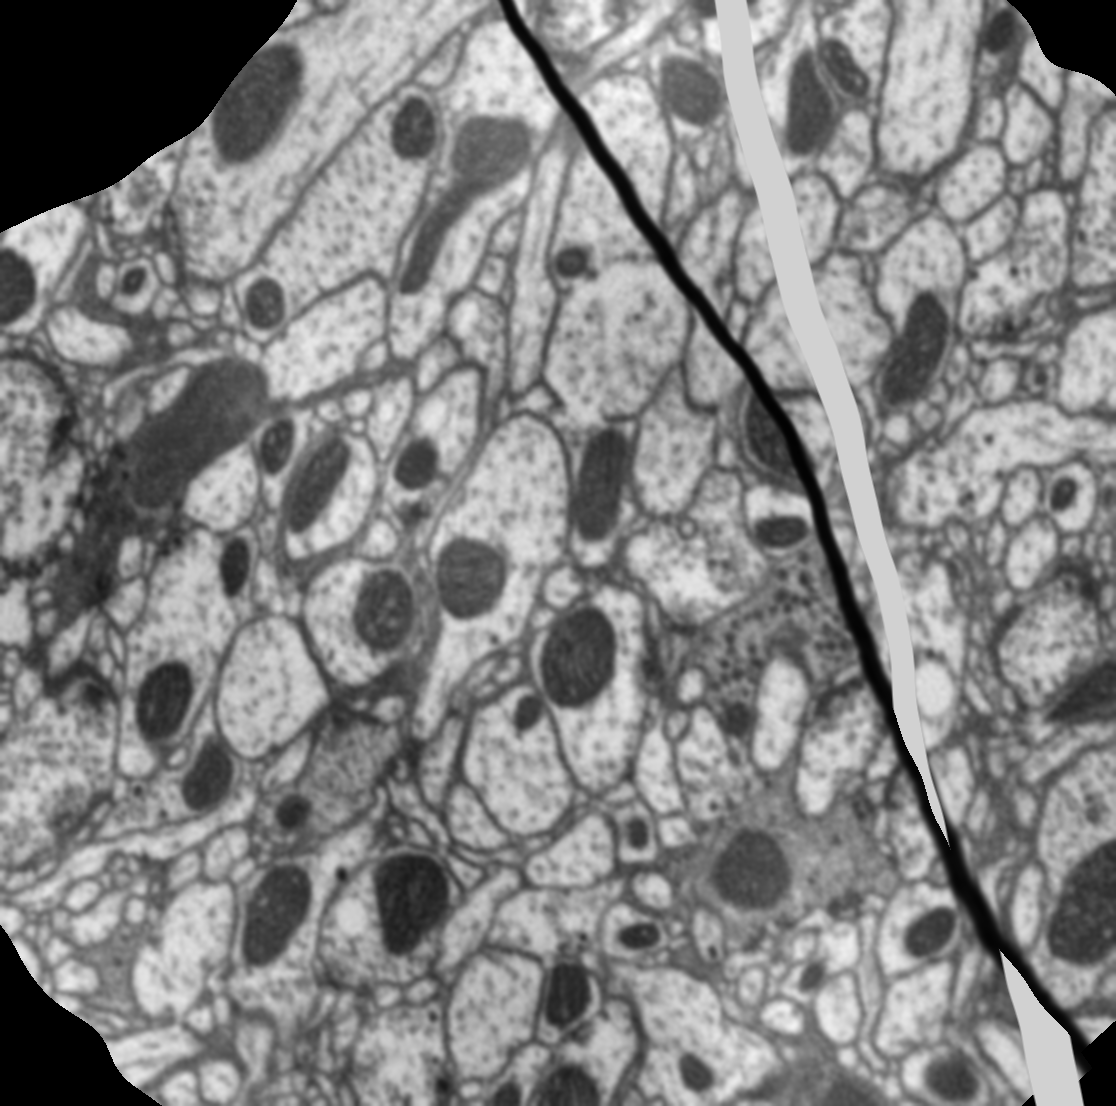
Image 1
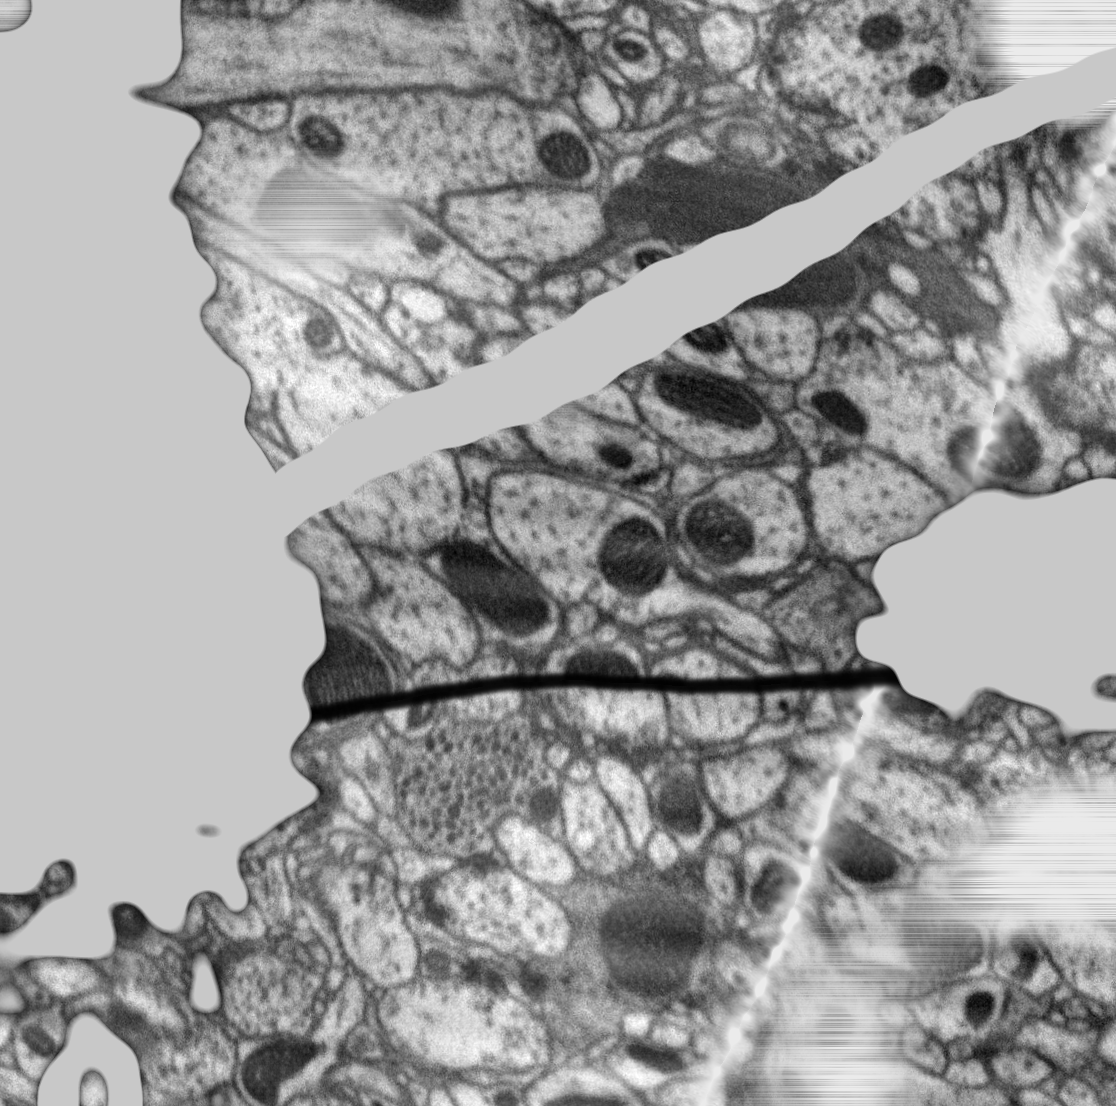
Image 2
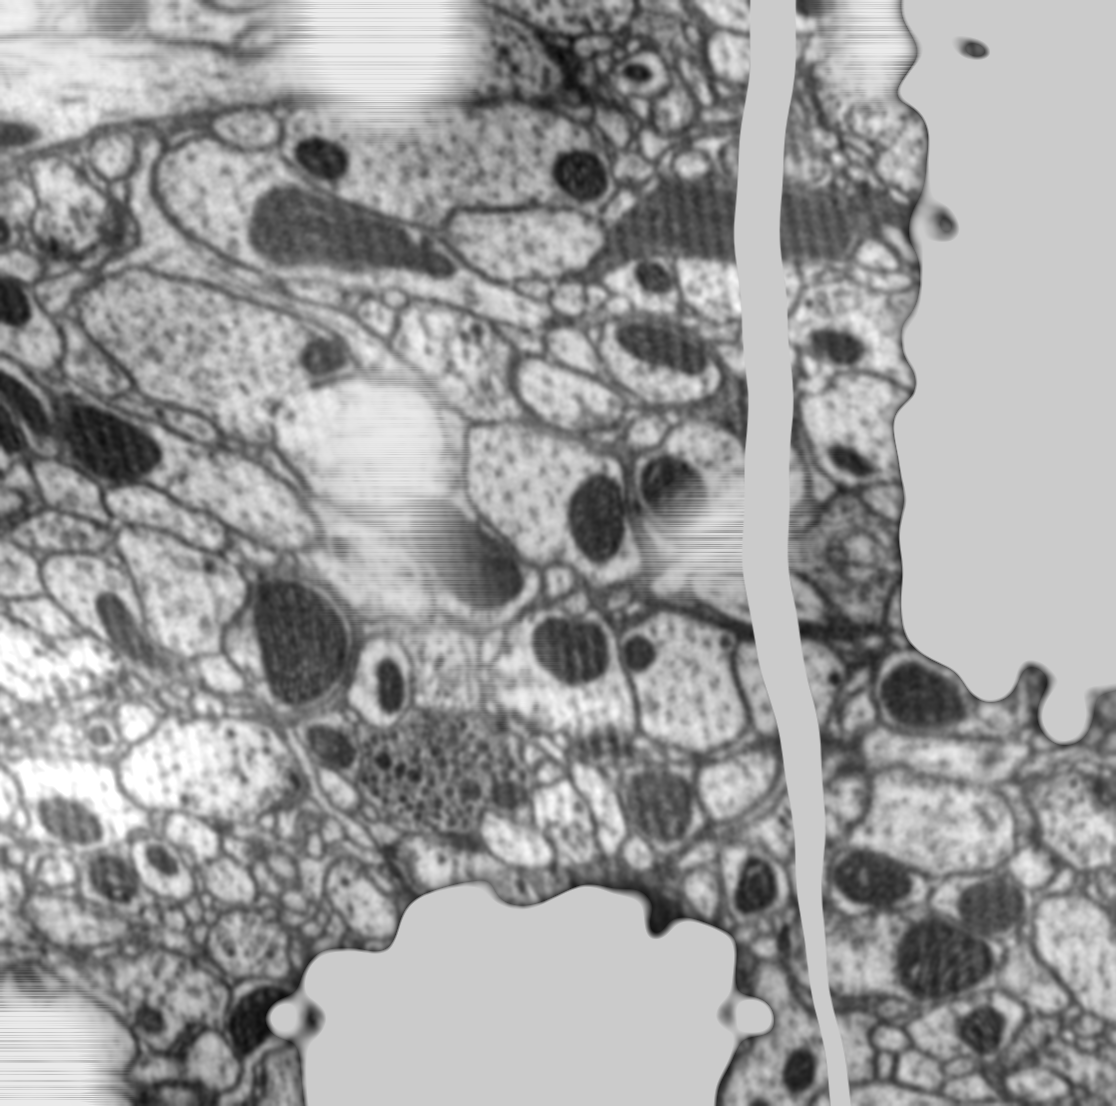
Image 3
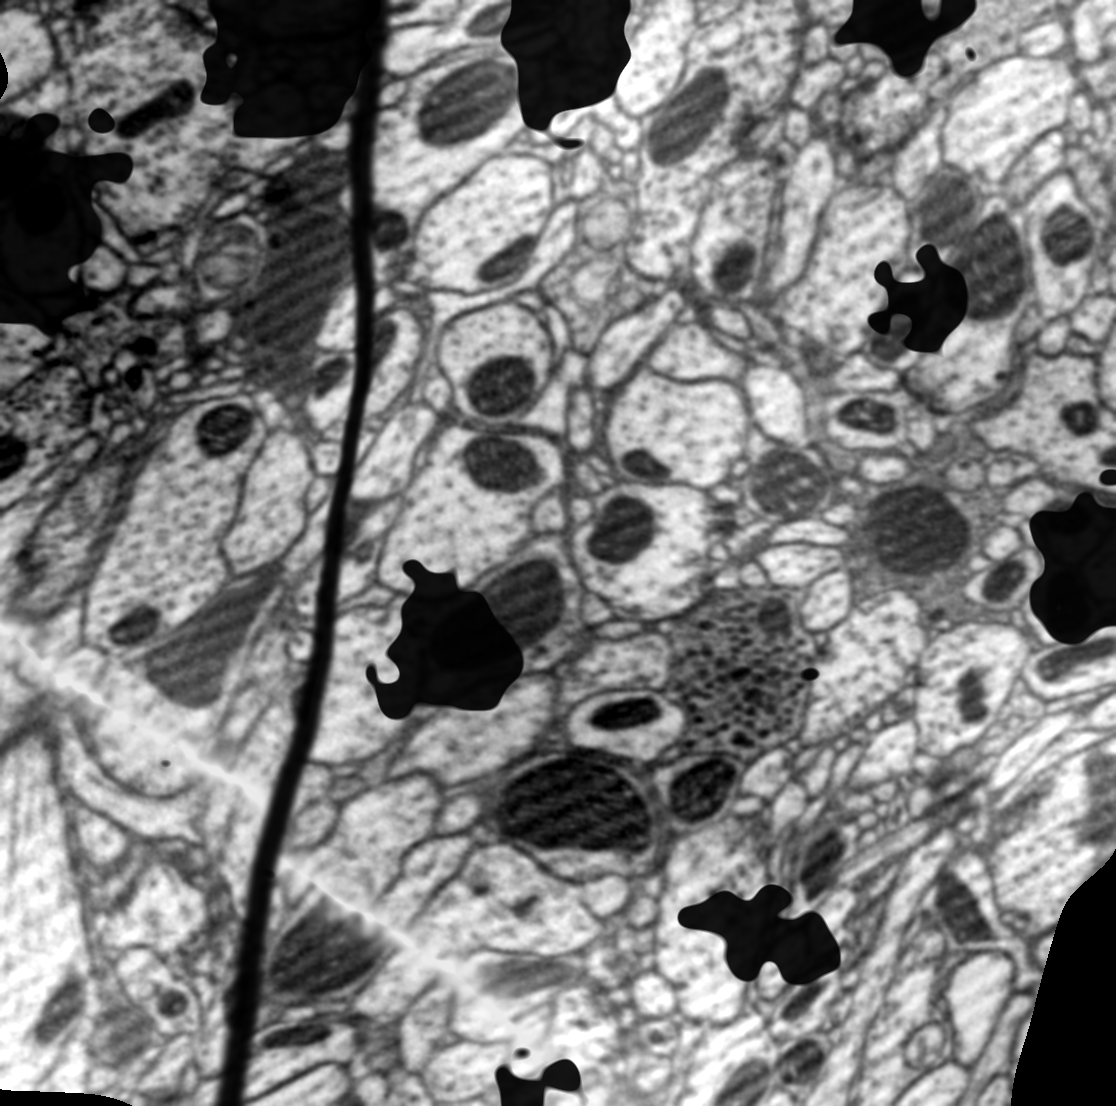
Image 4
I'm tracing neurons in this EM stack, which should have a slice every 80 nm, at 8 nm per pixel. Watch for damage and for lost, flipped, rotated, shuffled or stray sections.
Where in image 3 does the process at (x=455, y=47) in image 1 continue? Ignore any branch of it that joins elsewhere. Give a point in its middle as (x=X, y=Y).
(x=251, y=128)

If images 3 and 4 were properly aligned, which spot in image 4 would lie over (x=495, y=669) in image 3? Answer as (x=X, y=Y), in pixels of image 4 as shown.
(x=633, y=608)

